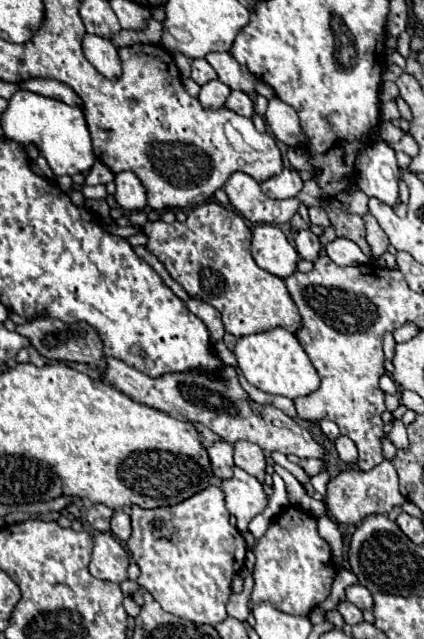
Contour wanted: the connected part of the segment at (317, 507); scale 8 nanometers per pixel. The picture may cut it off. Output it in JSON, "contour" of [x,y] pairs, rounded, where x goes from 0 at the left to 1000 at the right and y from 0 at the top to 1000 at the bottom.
{"contour":[[[653,726],[651,731],[646,731],[646,737],[670,750],[675,768],[679,768],[679,781],[684,781],[689,790],[698,790],[698,793],[708,793],[712,800],[722,800],[722,803],[731,803],[731,806],[745,806],[745,809],[769,806],[769,790],[764,790],[759,784],[745,784],[741,778],[731,778],[731,775],[722,772],[722,765],[712,762],[712,756],[708,756],[689,740],[679,740],[675,734],[665,734],[665,731]]]}

